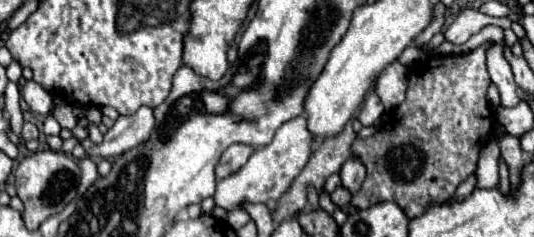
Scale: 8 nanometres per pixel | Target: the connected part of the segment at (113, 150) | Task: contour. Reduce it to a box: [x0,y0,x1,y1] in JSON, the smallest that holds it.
[81,106,153,158]

